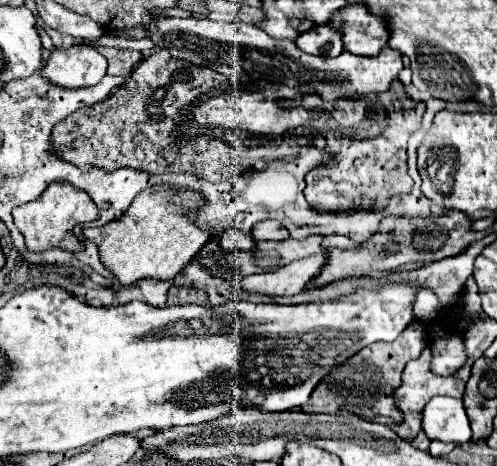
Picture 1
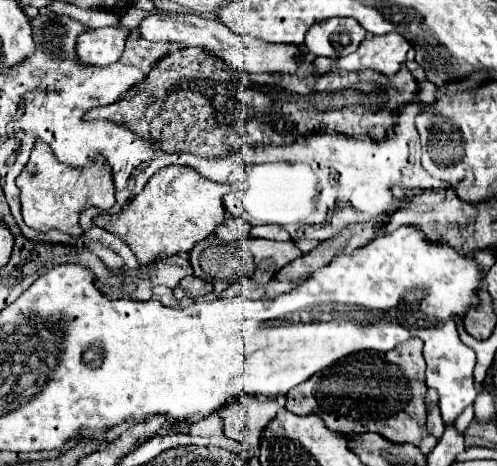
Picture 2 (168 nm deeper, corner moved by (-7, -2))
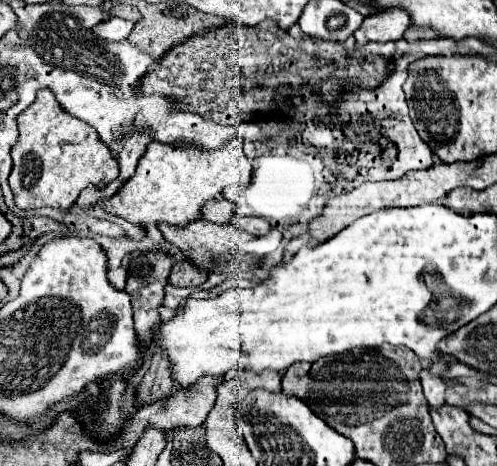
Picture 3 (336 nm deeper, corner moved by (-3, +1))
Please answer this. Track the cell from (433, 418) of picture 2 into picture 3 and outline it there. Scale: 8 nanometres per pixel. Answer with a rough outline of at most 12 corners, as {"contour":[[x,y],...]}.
{"contour":[[421,370],[429,410],[445,404],[445,382]]}

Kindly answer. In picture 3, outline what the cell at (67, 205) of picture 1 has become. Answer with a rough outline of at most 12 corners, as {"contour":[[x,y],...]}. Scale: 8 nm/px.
{"contour":[[49,90],[17,118],[19,210],[69,212],[119,164]]}

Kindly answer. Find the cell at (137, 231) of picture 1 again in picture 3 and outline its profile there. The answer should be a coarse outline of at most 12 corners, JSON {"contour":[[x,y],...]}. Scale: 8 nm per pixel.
{"contour":[[243,136],[199,152],[151,142],[99,206],[141,228],[183,228],[249,182]]}

